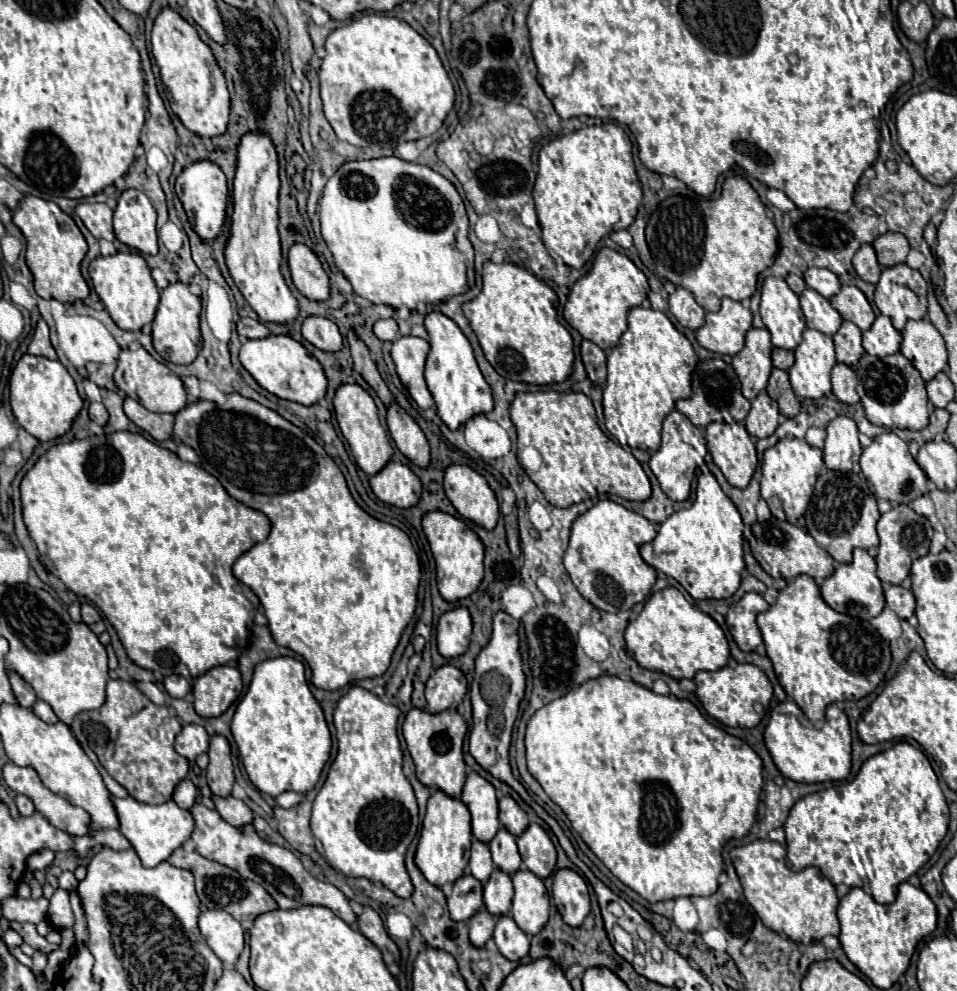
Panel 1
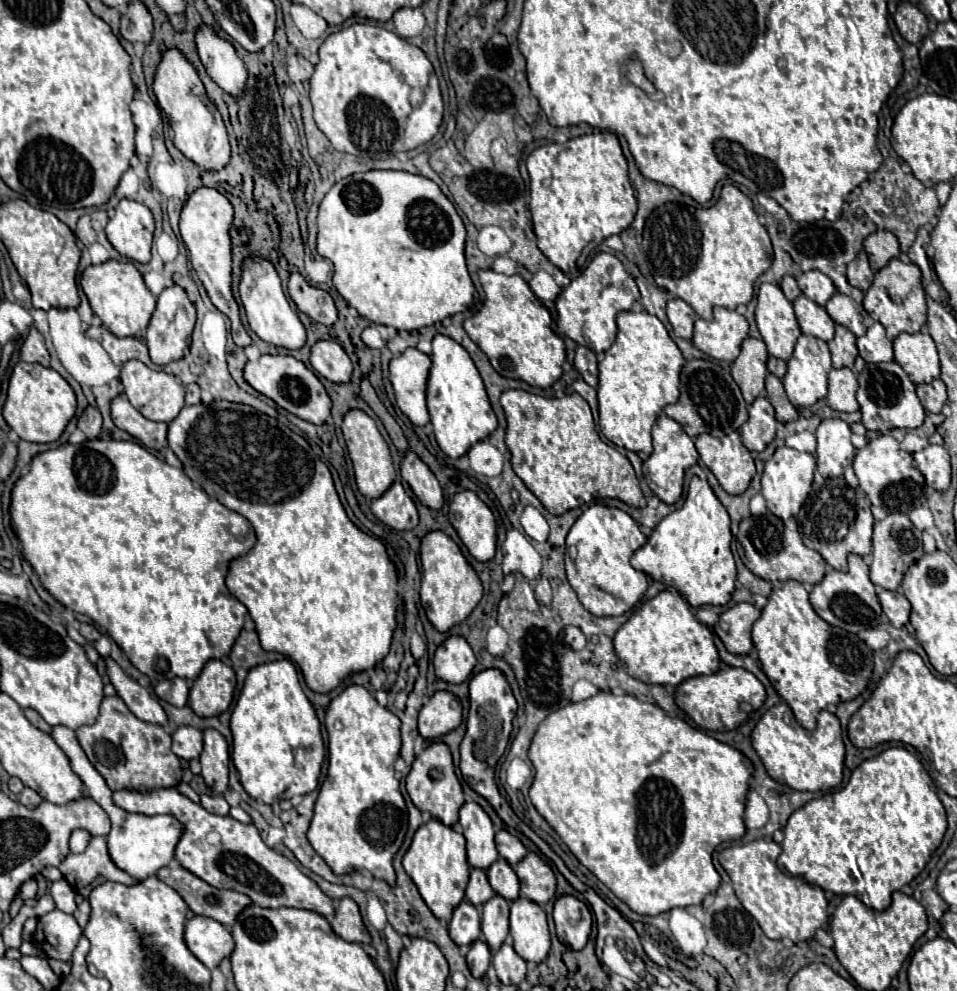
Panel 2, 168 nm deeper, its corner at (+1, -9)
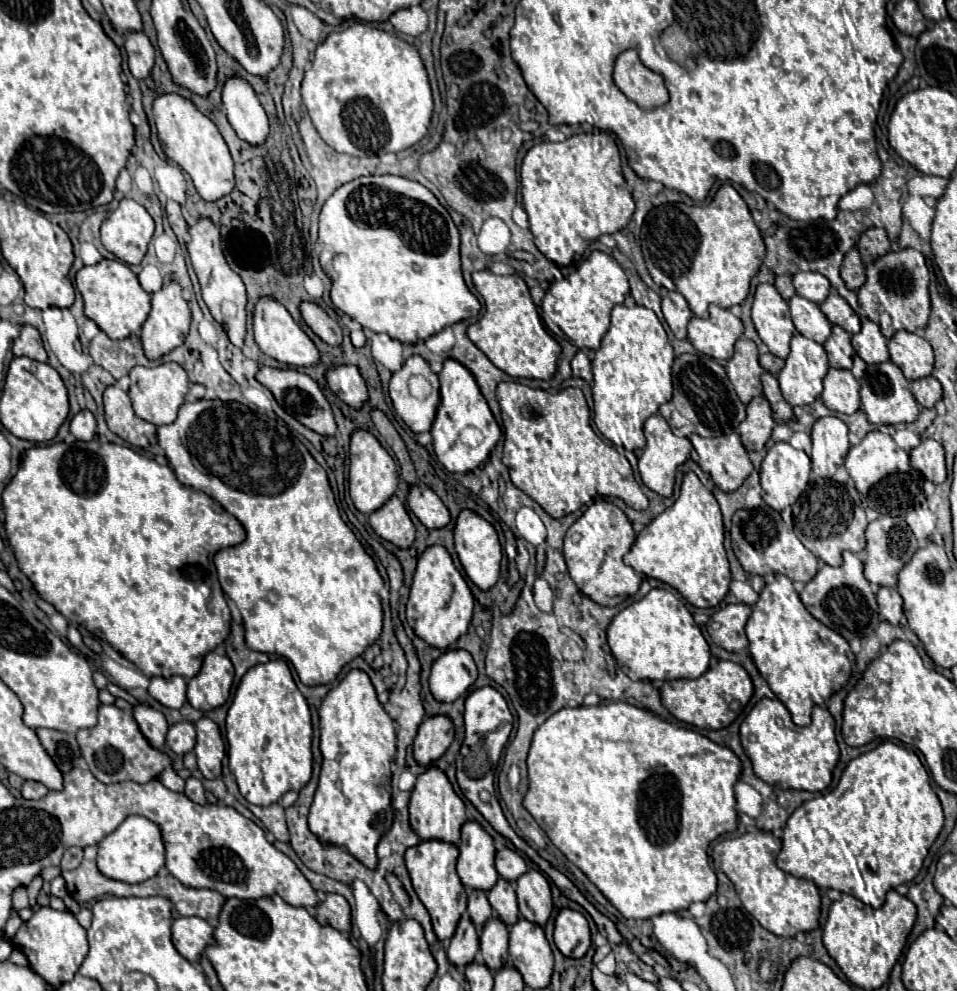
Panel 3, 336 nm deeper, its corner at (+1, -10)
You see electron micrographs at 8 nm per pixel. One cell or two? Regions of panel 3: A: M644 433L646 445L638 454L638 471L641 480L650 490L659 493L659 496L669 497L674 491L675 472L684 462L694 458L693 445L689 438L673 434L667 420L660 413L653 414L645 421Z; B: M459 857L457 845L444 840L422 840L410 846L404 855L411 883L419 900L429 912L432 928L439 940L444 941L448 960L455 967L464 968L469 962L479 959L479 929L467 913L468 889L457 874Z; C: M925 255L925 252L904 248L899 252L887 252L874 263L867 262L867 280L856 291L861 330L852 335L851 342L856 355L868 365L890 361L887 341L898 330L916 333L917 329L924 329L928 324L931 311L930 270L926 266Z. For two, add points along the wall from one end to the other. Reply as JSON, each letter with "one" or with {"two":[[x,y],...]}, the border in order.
{"A":"one","B":{"two":[[466,910],[458,919],[452,935],[446,942]]},"C":{"two":[[861,320],[867,318],[874,321],[880,331],[888,338]]}}

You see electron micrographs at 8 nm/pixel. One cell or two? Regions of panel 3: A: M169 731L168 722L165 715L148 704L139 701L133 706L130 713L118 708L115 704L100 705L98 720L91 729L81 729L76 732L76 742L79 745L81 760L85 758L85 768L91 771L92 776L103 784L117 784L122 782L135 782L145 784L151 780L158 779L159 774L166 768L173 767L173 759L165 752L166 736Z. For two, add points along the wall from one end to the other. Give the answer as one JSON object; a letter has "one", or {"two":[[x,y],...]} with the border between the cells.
{"A":{"two":[[132,713],[138,728],[144,736],[156,747],[164,749]]}}

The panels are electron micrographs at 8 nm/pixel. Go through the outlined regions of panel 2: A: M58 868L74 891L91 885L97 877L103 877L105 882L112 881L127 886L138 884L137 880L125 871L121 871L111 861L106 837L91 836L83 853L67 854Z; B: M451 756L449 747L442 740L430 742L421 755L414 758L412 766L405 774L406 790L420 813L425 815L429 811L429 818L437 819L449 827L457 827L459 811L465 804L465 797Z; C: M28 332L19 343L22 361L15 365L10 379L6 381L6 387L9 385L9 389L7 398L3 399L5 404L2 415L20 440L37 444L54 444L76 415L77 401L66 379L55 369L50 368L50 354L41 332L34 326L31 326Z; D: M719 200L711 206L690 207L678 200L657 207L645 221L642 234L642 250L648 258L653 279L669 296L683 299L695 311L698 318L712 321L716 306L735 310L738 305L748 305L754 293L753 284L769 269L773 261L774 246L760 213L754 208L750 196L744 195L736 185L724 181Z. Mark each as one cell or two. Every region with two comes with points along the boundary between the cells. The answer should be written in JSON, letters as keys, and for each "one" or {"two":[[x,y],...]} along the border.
{"A":"one","B":"one","C":{"two":[[21,361],[39,362],[49,368]]},"D":"one"}

